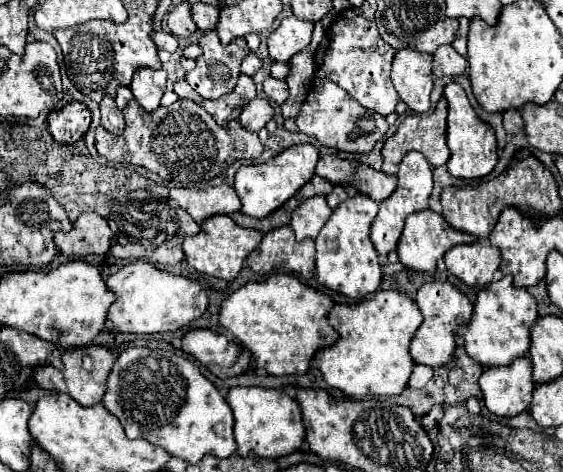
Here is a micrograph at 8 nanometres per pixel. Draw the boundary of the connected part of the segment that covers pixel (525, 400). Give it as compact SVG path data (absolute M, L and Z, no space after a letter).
M527 356L517 358L511 366L503 366L503 368L487 368L479 380L481 390L483 390L483 402L485 406L503 418L513 418L525 410L529 410L531 406L531 396L535 390L535 380L531 376L533 368L531 368L531 360Z

